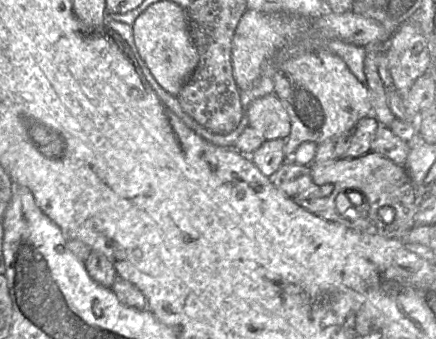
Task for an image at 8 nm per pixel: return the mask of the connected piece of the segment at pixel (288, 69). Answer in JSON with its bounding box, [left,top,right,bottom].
[273,51,372,162]

